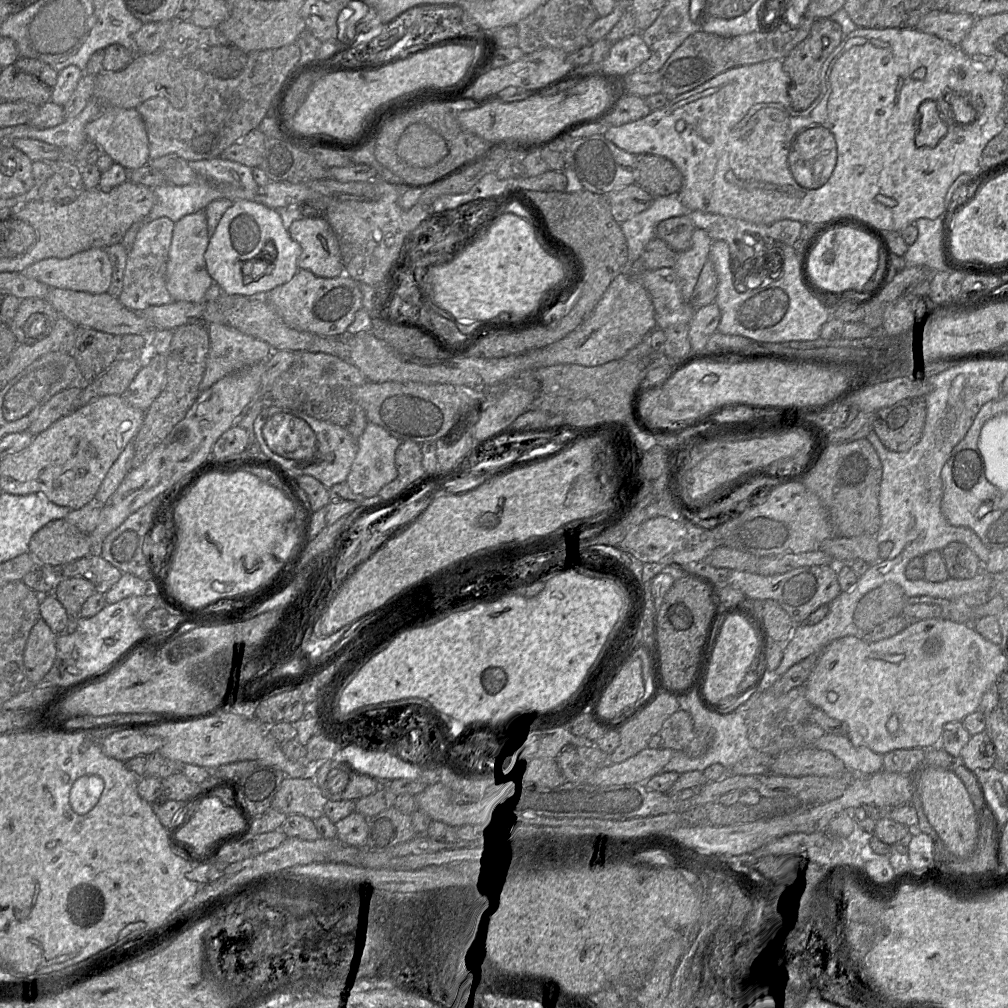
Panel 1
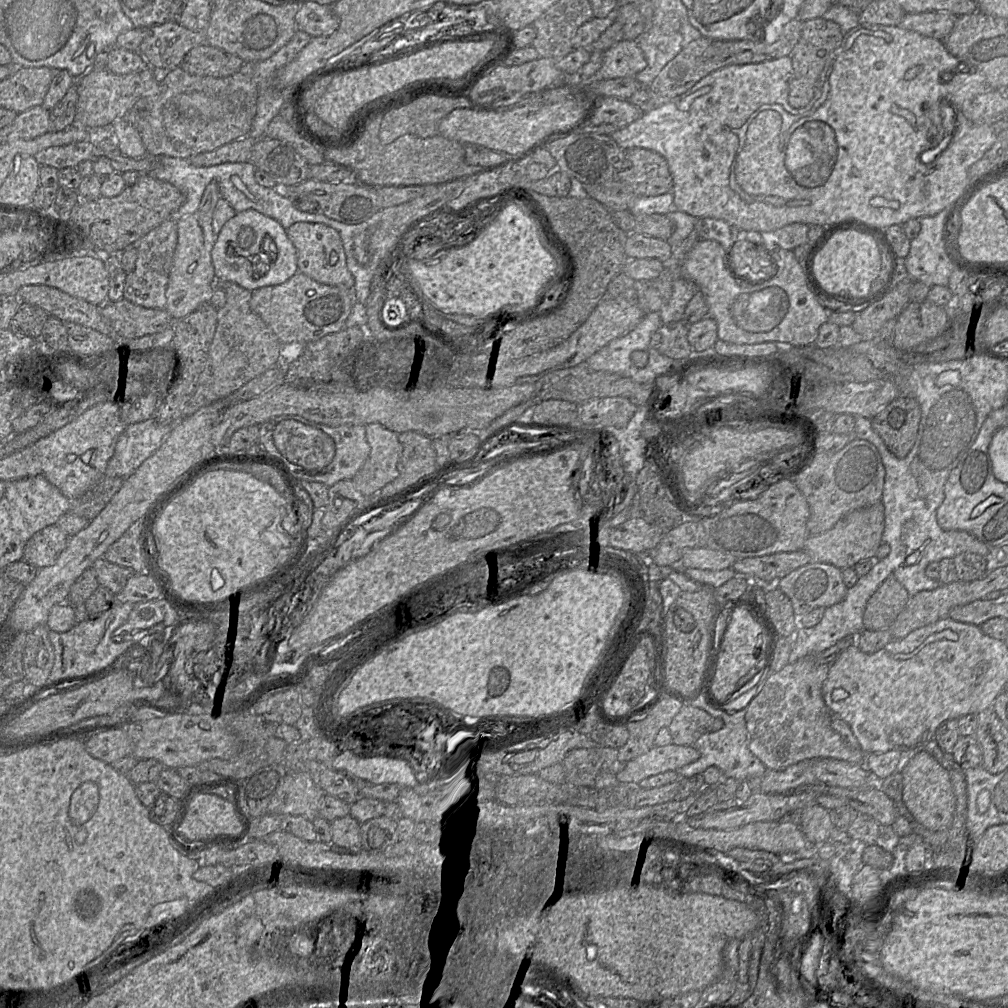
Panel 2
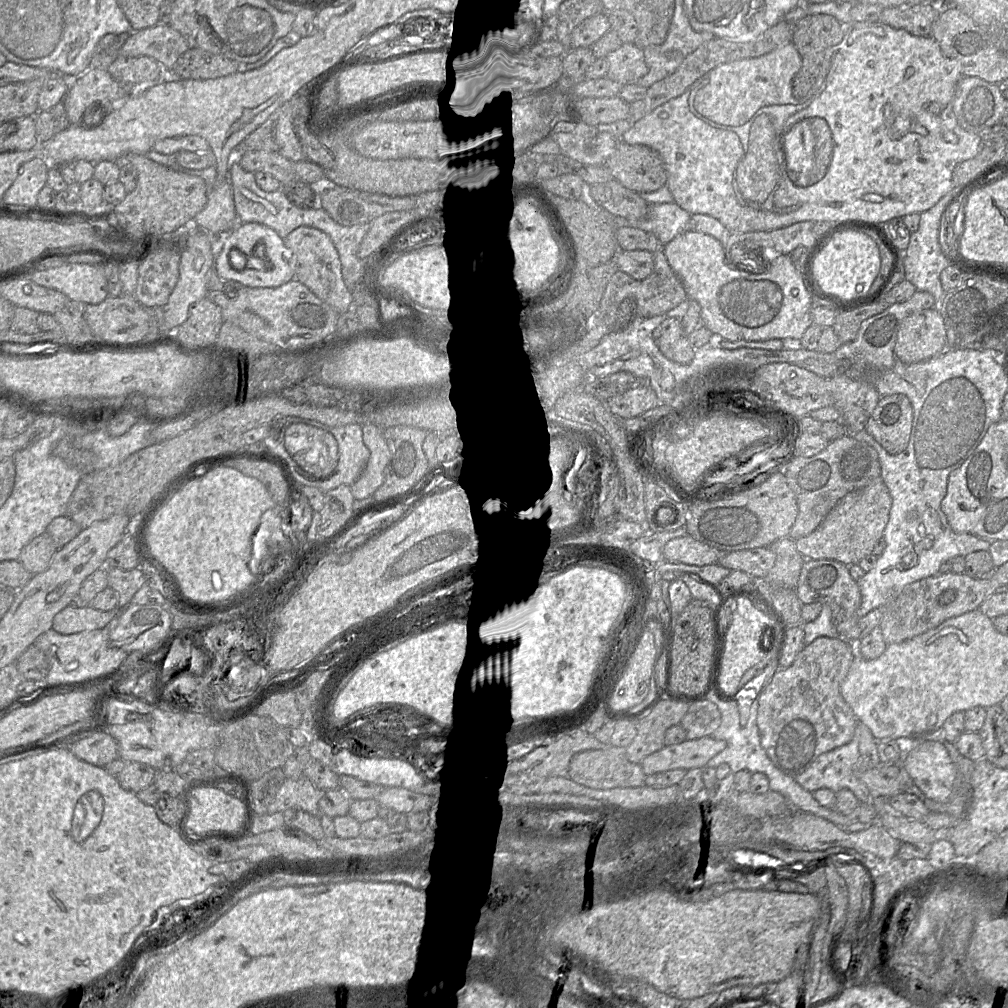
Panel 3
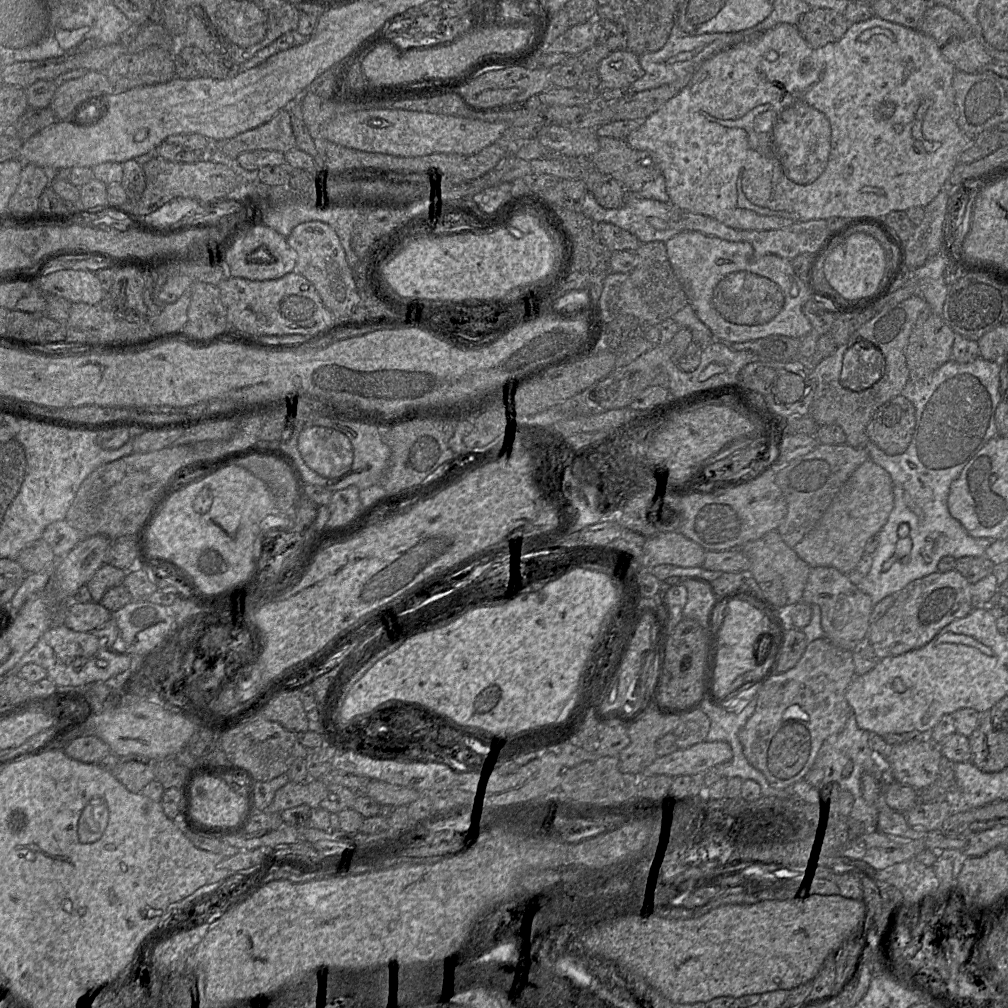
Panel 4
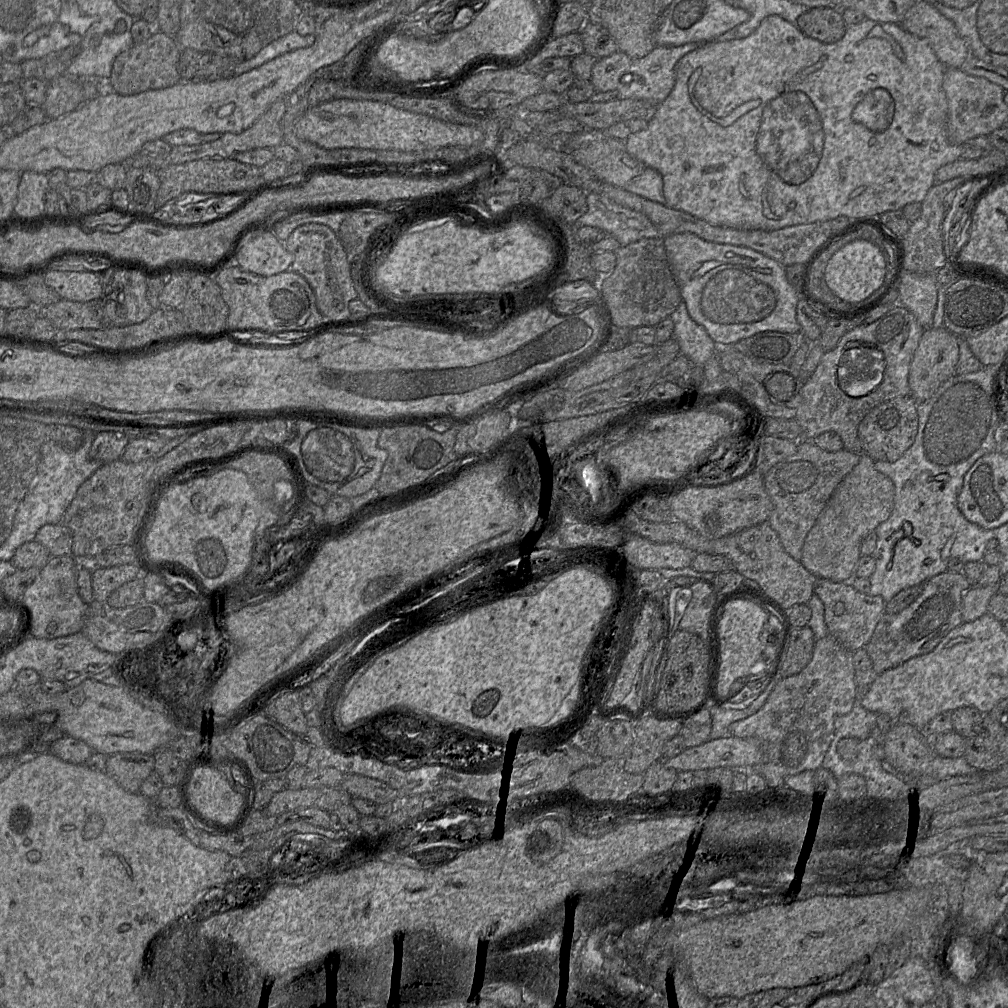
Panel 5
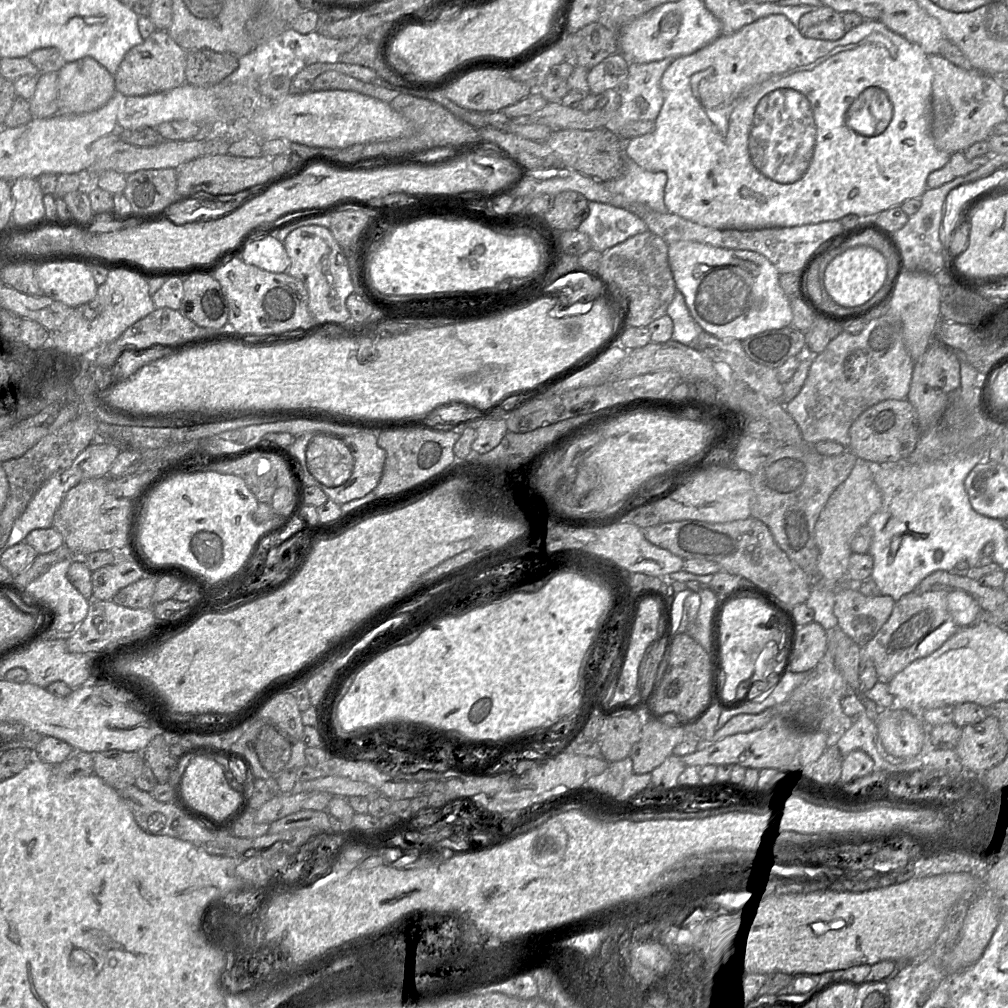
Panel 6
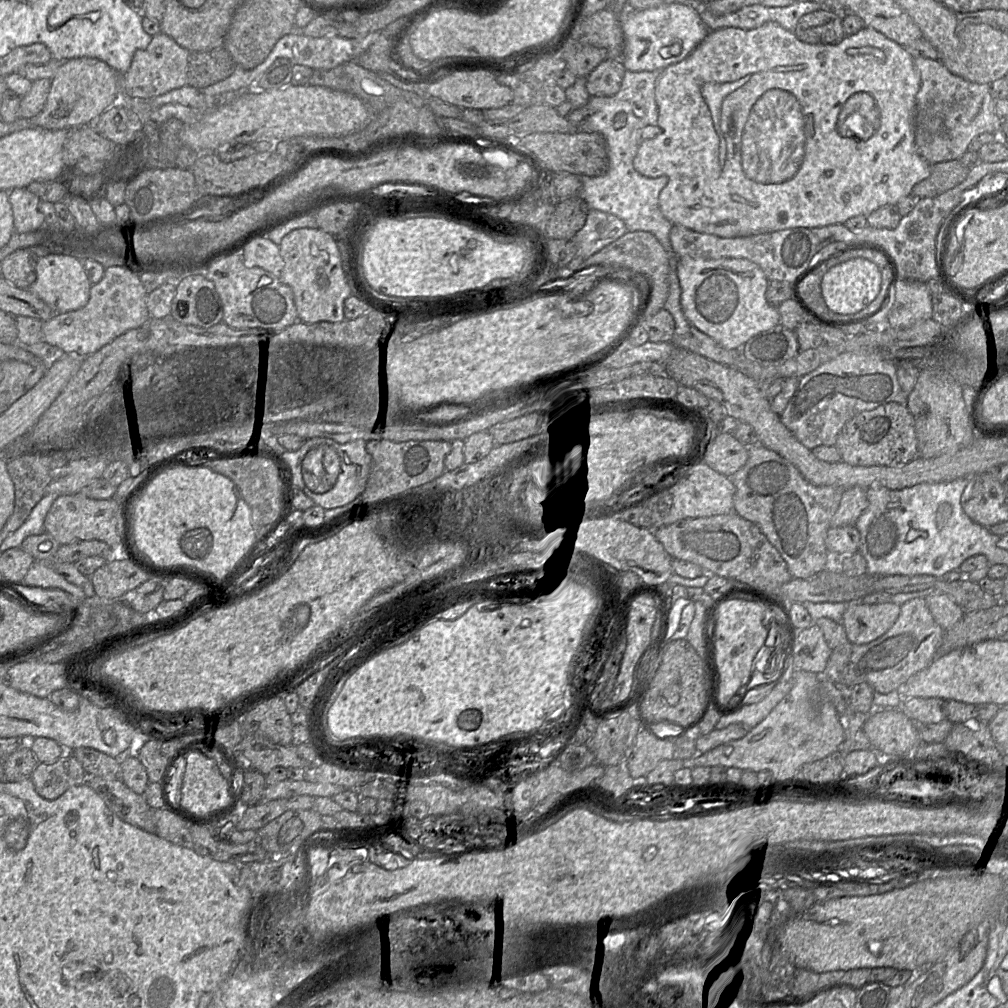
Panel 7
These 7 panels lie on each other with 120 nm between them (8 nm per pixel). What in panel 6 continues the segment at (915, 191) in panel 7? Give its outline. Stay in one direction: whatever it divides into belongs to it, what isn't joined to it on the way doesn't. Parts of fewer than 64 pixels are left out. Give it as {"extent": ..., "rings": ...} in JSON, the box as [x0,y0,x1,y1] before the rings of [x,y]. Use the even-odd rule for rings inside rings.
{"extent":[926,152,989,188],"rings":[[[955,152],[950,155],[949,161],[940,169],[931,172],[926,181],[927,188],[937,188],[951,182],[957,177],[965,176],[977,170],[988,161],[989,156],[979,156],[967,159],[963,152]]]}

